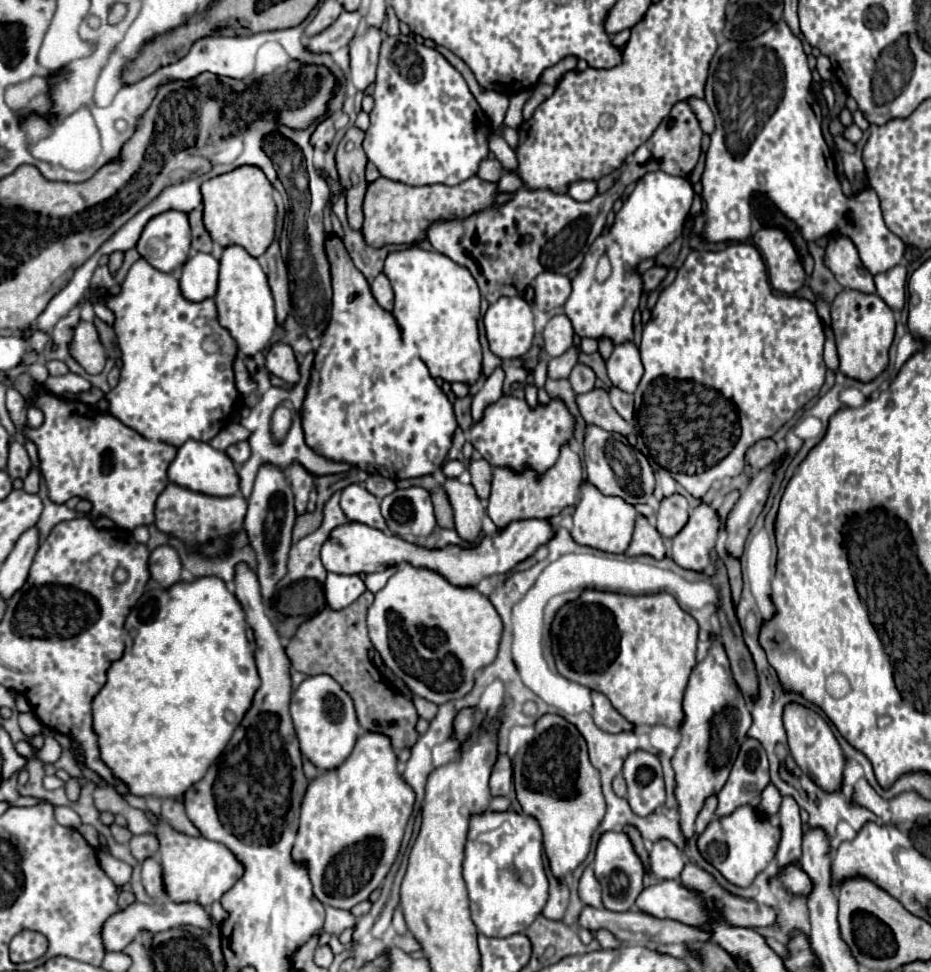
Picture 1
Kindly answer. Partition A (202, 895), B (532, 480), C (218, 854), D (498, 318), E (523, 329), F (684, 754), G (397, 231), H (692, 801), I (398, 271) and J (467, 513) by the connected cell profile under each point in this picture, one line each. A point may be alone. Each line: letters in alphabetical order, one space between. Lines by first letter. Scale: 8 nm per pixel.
A C
B
D E
F H
G
I
J

